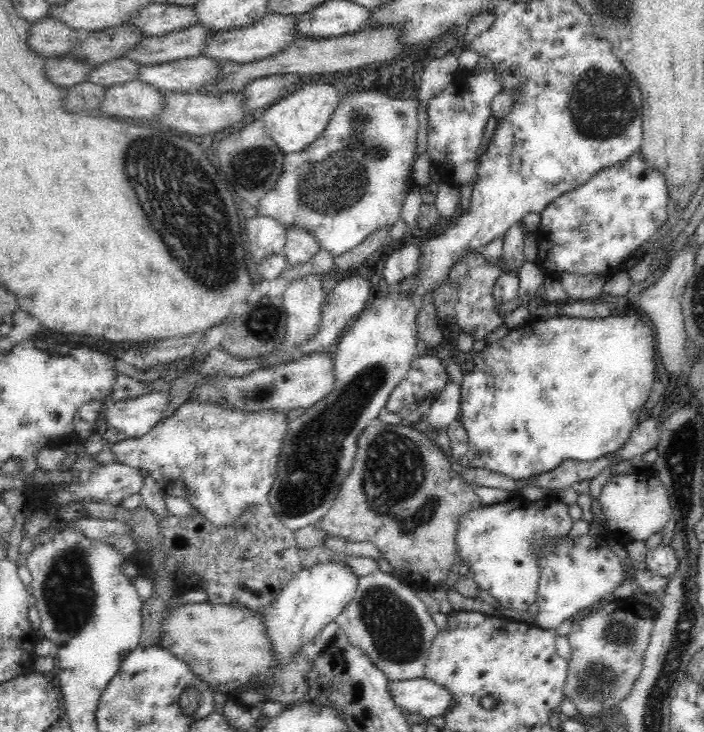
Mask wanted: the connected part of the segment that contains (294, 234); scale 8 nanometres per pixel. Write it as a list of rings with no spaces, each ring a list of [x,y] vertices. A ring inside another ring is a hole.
[[[292,227],[287,231],[287,241],[283,255],[290,265],[306,264],[318,252],[318,241],[310,233],[300,227]]]

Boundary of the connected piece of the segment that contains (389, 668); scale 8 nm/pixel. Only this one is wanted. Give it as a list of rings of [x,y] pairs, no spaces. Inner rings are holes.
[[[372,572],[358,578],[348,606],[335,618],[348,643],[362,651],[390,681],[424,677],[436,626],[413,586],[404,586],[390,574]]]

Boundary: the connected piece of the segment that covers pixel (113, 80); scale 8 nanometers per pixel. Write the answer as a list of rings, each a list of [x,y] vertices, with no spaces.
[[[127,56],[106,61],[104,64],[94,67],[89,74],[89,81],[109,89],[117,84],[139,79],[139,70],[142,67],[142,64],[130,60]]]

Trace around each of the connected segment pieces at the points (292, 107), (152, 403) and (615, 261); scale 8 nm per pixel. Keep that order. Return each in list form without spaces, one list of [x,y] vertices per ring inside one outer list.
[[[320,82],[301,84],[299,88],[266,108],[264,124],[268,136],[285,155],[304,150],[330,123],[332,114],[340,106],[341,97],[332,86]]]
[[[152,391],[112,404],[106,412],[107,426],[121,430],[126,438],[142,438],[159,423],[169,405],[169,393]]]
[[[636,150],[626,160],[620,160],[616,166],[606,166],[588,178],[582,186],[564,192],[554,198],[542,210],[540,226],[535,231],[538,259],[536,265],[542,269],[546,277],[561,280],[563,274],[594,274],[605,280],[628,268],[627,263],[635,253],[649,241],[668,220],[669,192],[665,176],[652,168]]]

